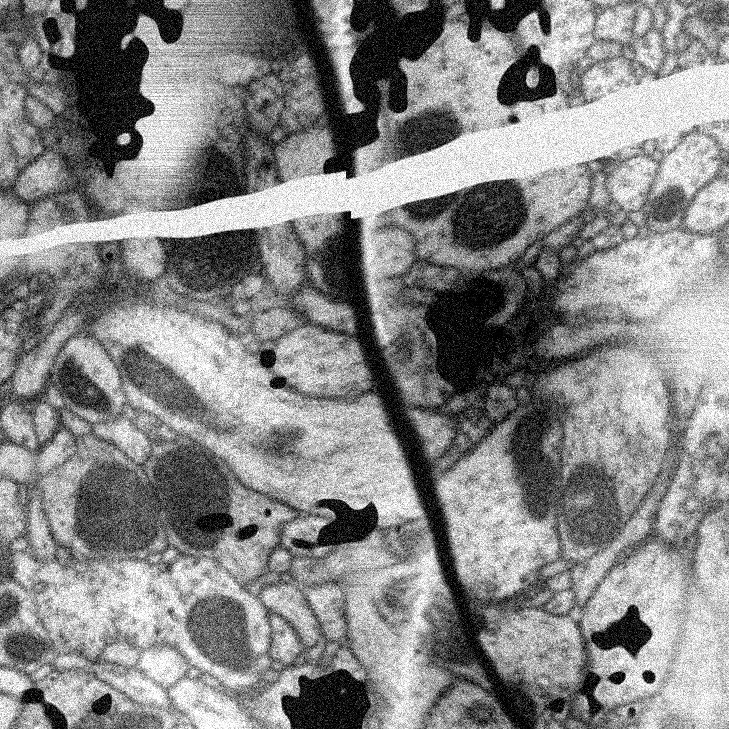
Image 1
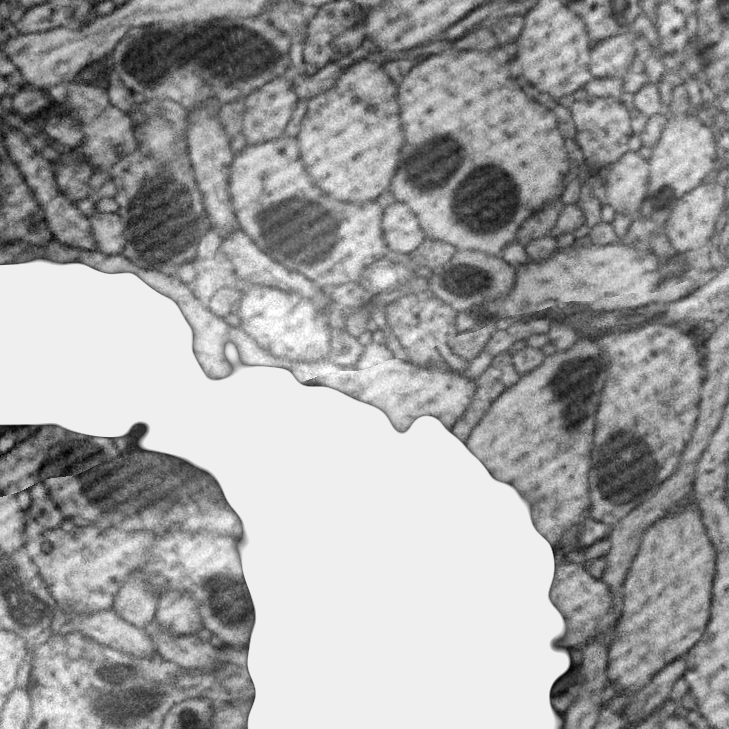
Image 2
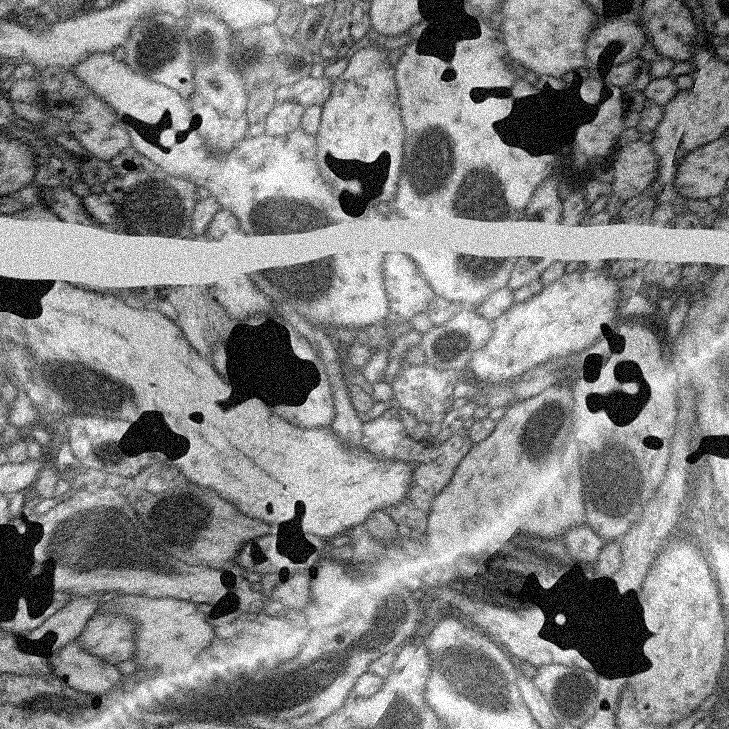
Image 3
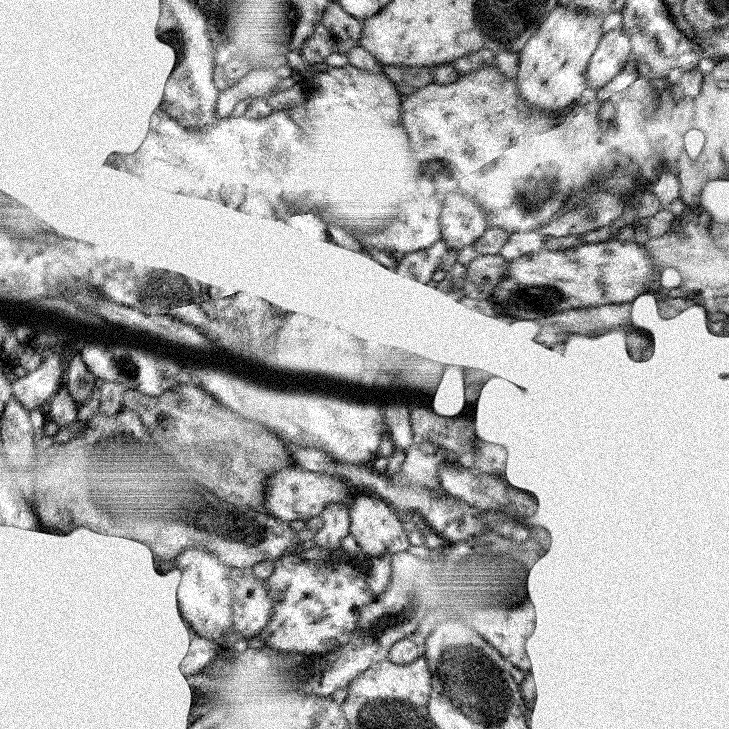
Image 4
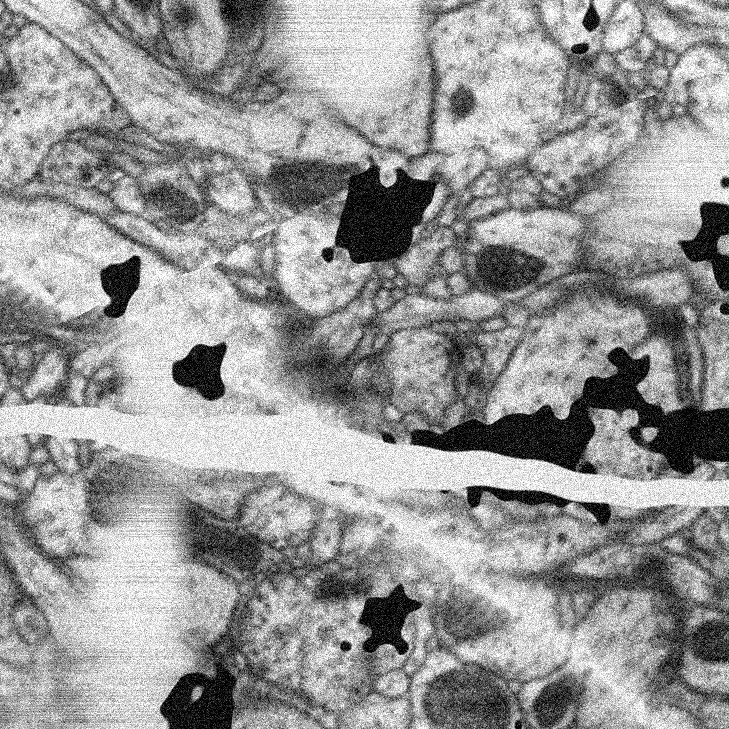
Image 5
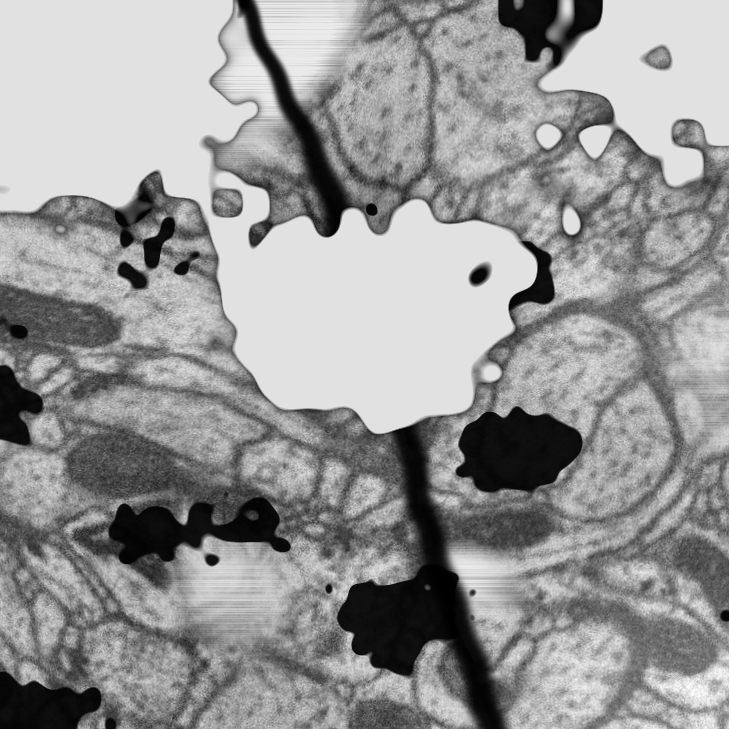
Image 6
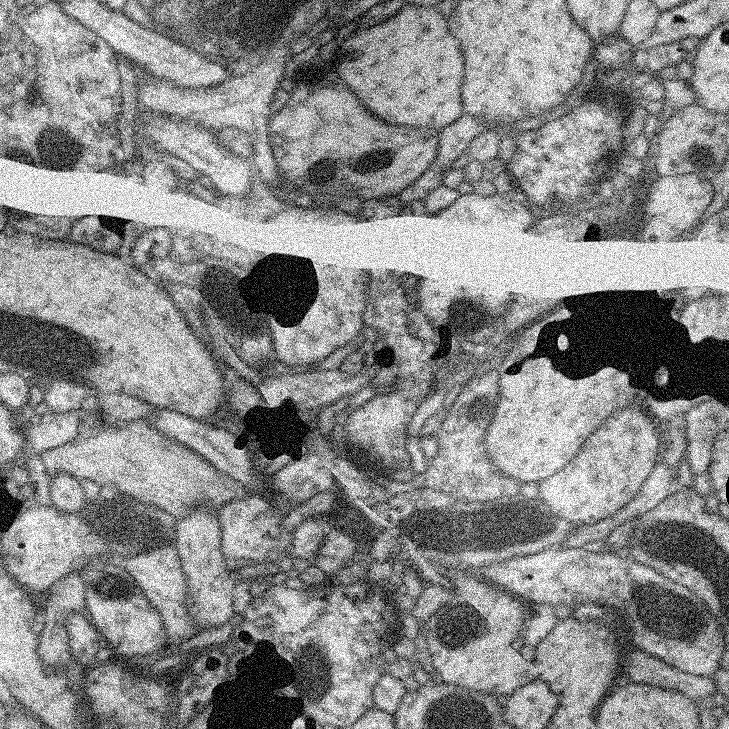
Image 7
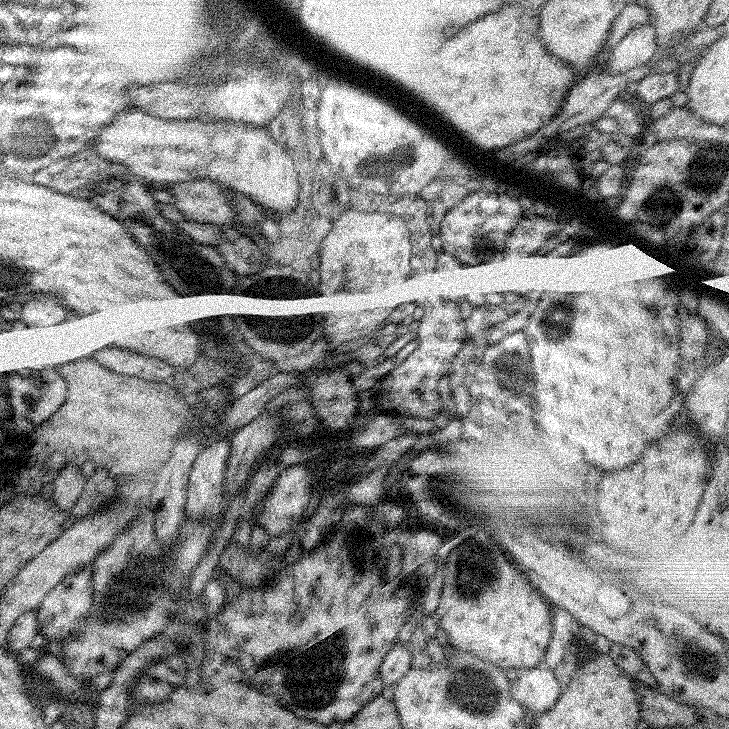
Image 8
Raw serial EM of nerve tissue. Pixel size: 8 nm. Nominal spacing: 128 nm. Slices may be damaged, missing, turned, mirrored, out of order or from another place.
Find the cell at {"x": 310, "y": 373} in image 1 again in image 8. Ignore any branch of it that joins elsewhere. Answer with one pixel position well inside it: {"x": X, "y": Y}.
{"x": 370, "y": 268}

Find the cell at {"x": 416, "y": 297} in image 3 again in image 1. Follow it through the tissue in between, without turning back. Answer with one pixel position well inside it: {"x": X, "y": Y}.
{"x": 394, "y": 251}

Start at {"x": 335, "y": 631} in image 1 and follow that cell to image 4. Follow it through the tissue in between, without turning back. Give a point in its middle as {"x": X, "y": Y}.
{"x": 335, "y": 518}

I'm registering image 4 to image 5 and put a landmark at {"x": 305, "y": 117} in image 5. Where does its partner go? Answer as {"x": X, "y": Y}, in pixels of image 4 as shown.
{"x": 295, "y": 142}

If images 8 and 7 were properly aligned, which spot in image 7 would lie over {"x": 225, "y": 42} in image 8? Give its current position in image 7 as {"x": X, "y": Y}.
{"x": 192, "y": 52}

